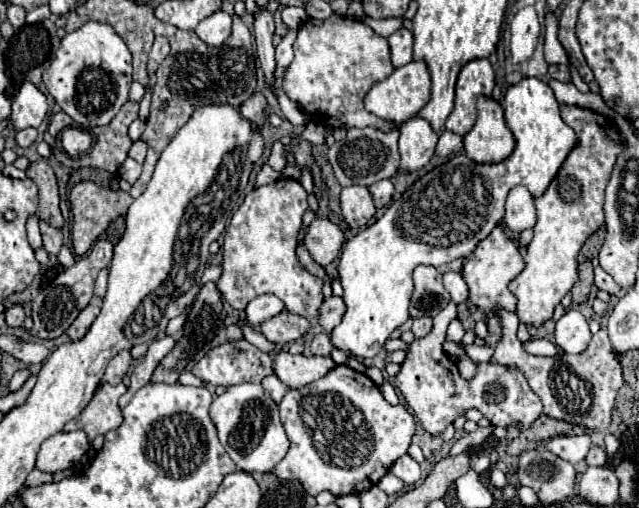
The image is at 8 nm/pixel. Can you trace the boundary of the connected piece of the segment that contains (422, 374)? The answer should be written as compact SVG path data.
M449 301L447 307L433 317L433 329L429 331L429 335L419 337L409 345L407 359L401 365L401 371L395 381L407 405L413 409L423 429L429 433L443 433L447 423L453 423L467 409L479 409L493 425L509 427L511 423L517 423L519 429L527 429L541 415L541 401L539 397L535 397L535 393L531 391L527 379L523 377L523 373L519 373L519 369L479 363L477 375L471 381L465 381L461 379L453 361L445 355L443 351L445 331L455 317L457 317L457 305Z

